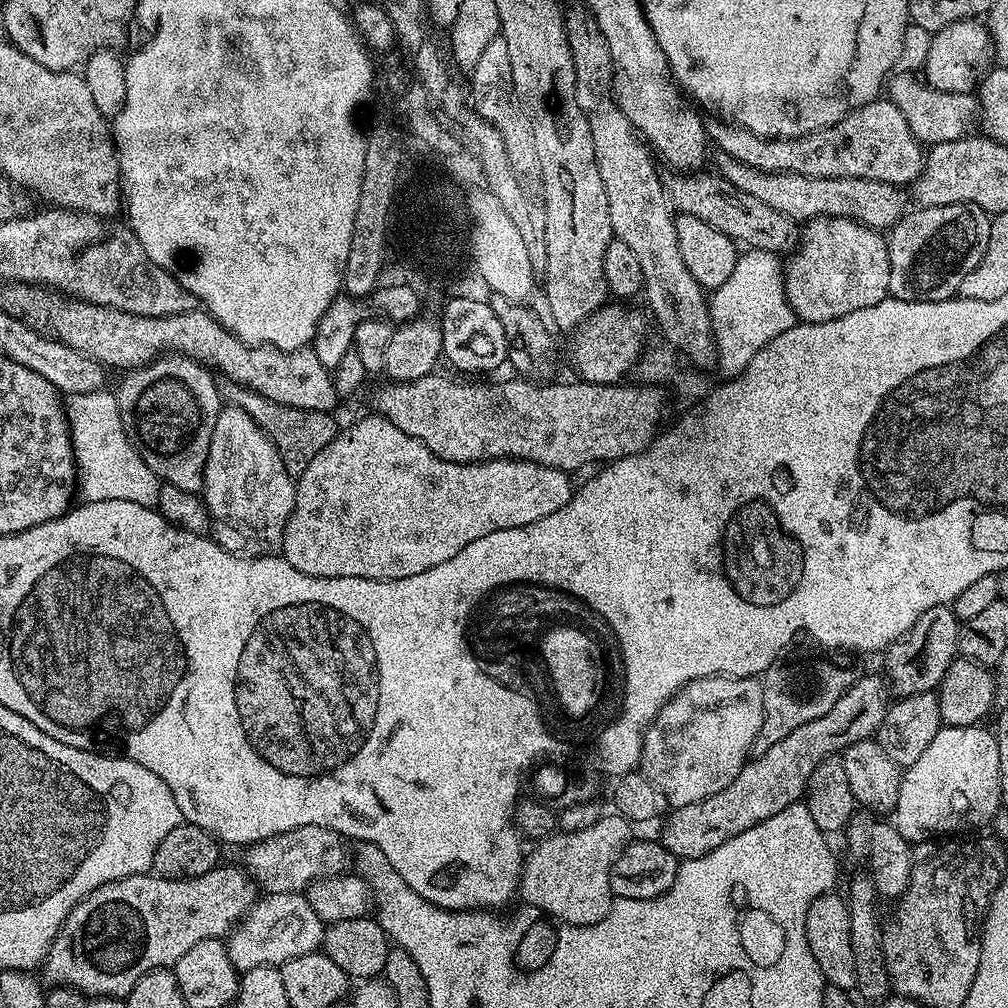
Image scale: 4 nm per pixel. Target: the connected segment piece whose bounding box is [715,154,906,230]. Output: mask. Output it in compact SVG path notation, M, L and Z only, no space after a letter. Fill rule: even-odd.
M723 154L717 157L715 171L719 175L730 181L742 194L759 198L761 202L766 202L766 206L778 210L778 214L786 214L786 218L793 222L807 222L820 216L837 216L857 220L867 228L888 230L906 212L904 196L900 193L903 191L897 185L881 180L810 178L793 172L763 172Z

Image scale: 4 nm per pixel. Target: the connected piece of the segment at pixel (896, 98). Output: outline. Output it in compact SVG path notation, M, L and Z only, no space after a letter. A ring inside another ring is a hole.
M893 75L887 81L886 96L894 102L894 106L898 106L898 110L902 110L906 122L910 122L910 130L920 139L921 144L931 146L942 142L954 142L973 131L978 120L978 100L975 95L967 92L950 94L946 90L936 90L919 75L899 75Z

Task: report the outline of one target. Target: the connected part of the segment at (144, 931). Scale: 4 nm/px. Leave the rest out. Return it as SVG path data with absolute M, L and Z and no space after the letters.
M217 866L197 880L164 880L155 874L131 876L98 886L66 918L60 933L44 957L43 979L52 986L76 988L85 997L115 996L124 998L140 978L152 969L167 969L198 942L227 937L251 912L258 899L258 885L243 867Z

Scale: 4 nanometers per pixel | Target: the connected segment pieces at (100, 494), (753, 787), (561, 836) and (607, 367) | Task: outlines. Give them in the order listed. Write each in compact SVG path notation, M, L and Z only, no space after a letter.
M111 391L83 392L77 396L69 395L66 400L66 415L72 434L72 451L78 469L78 492L87 502L99 500L121 500L122 502L138 502L138 506L156 508L160 503L161 481L142 462L135 446L130 442L126 430L122 426L122 418L118 414L118 404Z
M883 675L853 679L842 698L838 698L822 718L798 726L794 734L786 734L786 738L770 746L766 754L749 759L726 790L710 794L710 798L702 798L702 802L672 808L663 821L659 843L681 861L693 860L710 854L710 850L742 834L742 830L750 830L750 826L774 818L774 814L786 810L786 806L797 803L807 793L810 778L823 760L831 760L844 749L854 746L854 742L873 739L879 733L890 707L888 696L890 685Z
M601 816L594 826L586 826L586 830L574 832L557 831L545 840L539 841L536 848L527 853L524 862L524 872L520 876L519 899L541 908L553 921L561 925L569 924L597 924L606 918L612 909L614 897L612 894L612 867L618 857L623 854L624 848L633 839L633 825L623 816Z
M620 302L605 303L604 307L598 309L598 311L595 312L594 314L590 314L588 316L588 319L581 322L581 324L578 325L574 329L574 331L571 333L572 341L570 341L568 344L568 356L570 359L572 359L573 370L576 371L578 375L580 375L577 377L579 377L579 379L583 381L583 383L586 383L586 384L618 384L618 383L621 383L621 381L623 381L625 377L627 377L624 375L626 375L627 372L631 370L631 368L633 371L633 369L637 367L638 361L641 359L642 353L640 353L640 351L643 350L644 339L646 339L648 336L648 324L650 328L649 317L645 315L643 311L641 311L642 313L640 313L639 310L636 308L623 308L623 306L620 304L623 304L623 303L620 303Z

